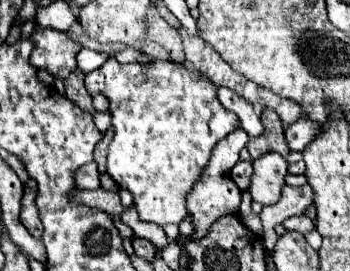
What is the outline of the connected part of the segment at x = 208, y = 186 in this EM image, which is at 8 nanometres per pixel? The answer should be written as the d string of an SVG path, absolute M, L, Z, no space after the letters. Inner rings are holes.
M234 130L234 134L228 134L226 138L222 138L214 146L212 156L210 156L210 160L202 172L202 178L198 178L198 182L194 182L192 190L186 196L188 212L194 216L194 228L196 228L194 236L190 236L190 238L202 238L216 218L226 216L226 214L238 214L242 192L238 190L238 186L230 178L230 170L236 166L238 154L246 146L246 142L248 142L248 134L244 130Z

